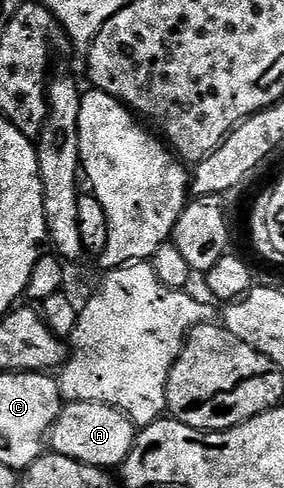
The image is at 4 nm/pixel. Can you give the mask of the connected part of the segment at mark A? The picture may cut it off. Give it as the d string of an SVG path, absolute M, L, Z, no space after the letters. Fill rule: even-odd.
M69 402L51 429L50 447L55 454L77 459L86 465L116 469L131 454L137 434L137 424L117 407L105 403Z

